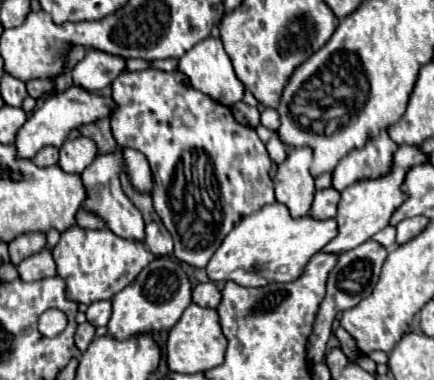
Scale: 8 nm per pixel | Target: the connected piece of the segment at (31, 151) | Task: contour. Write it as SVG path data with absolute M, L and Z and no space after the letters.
M68 88L66 92L48 96L40 108L36 108L36 112L30 114L30 118L20 126L20 132L16 132L16 156L20 158L34 158L36 152L44 146L62 146L62 142L66 140L66 136L70 134L70 130L82 126L82 124L90 124L96 122L100 118L110 116L116 110L116 102L112 98L102 98L98 94L90 94L82 88Z

